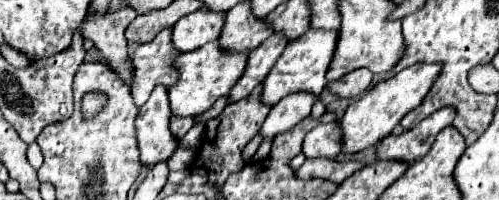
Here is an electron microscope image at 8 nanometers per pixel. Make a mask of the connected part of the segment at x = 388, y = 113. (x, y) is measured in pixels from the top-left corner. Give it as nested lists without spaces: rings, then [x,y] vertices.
[[[415,64],[411,68],[401,70],[393,78],[379,82],[373,90],[369,90],[363,98],[359,98],[359,102],[353,102],[341,120],[341,134],[343,134],[341,152],[355,154],[369,146],[375,146],[379,140],[389,136],[391,130],[401,122],[401,118],[421,104],[421,100],[433,86],[439,70],[441,64]]]

